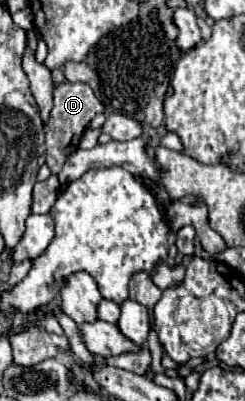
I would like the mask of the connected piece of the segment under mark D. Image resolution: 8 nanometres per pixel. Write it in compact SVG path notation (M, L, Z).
M63 82L57 84L53 90L53 110L45 124L45 140L47 140L47 166L53 174L59 174L67 156L79 148L79 140L89 126L89 122L95 118L95 114L103 112L105 106L97 100L93 90L87 84L71 84Z

